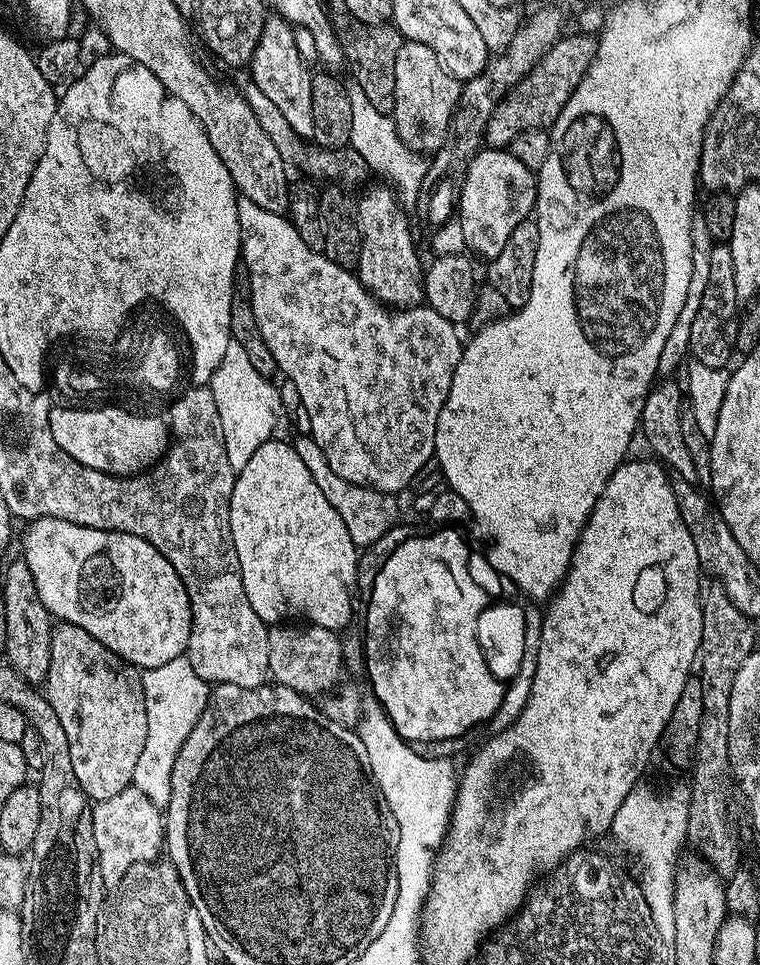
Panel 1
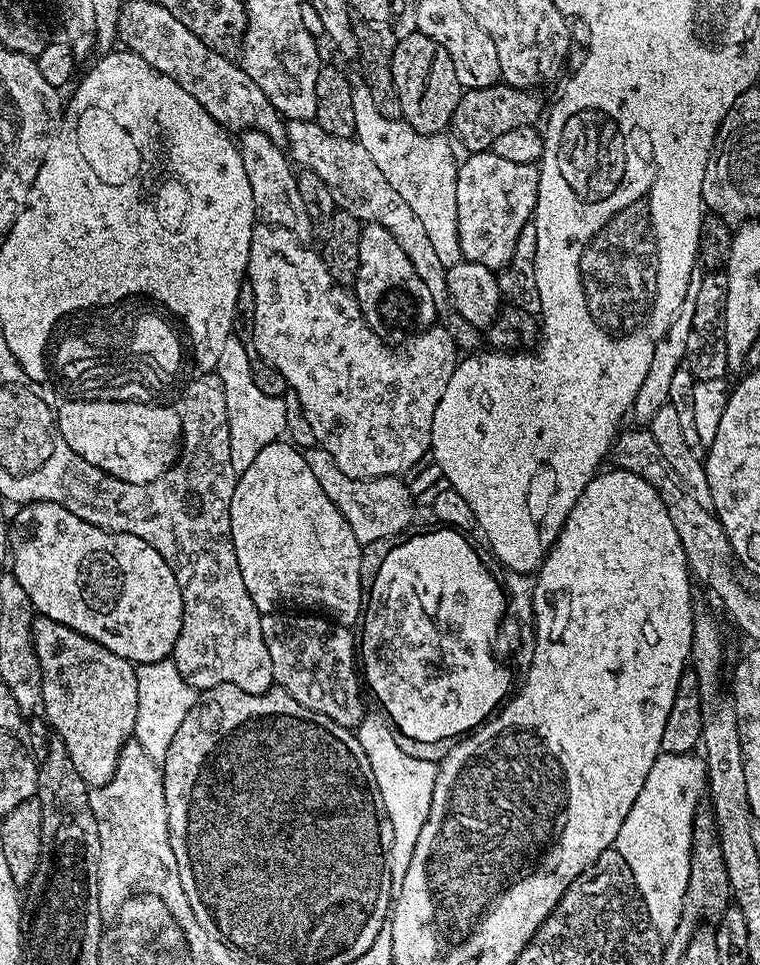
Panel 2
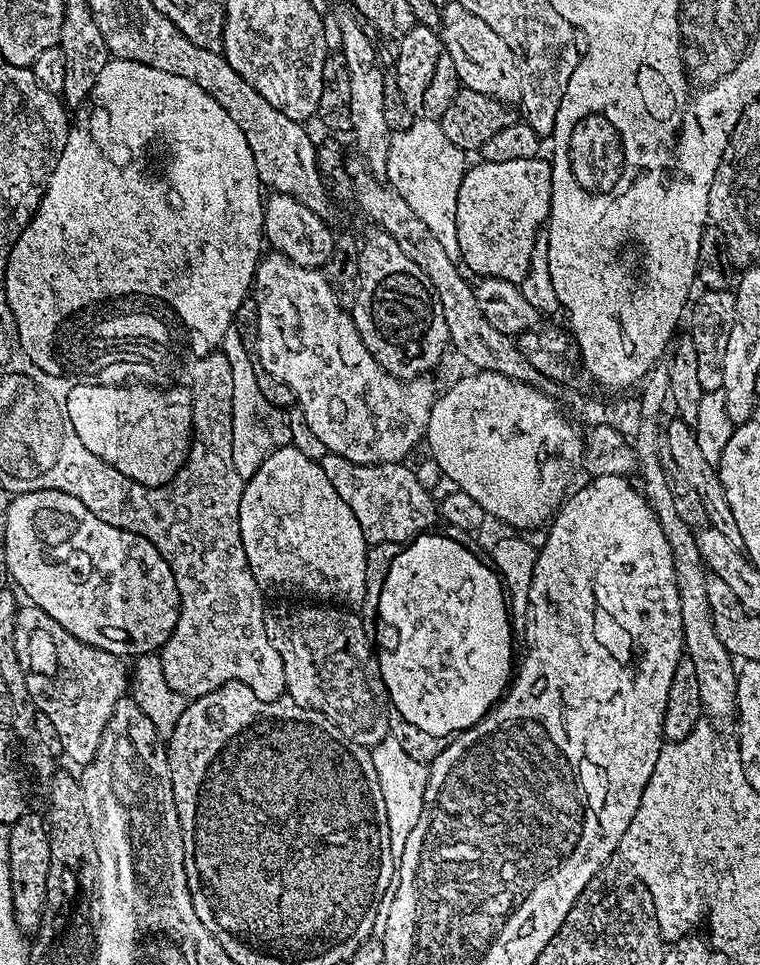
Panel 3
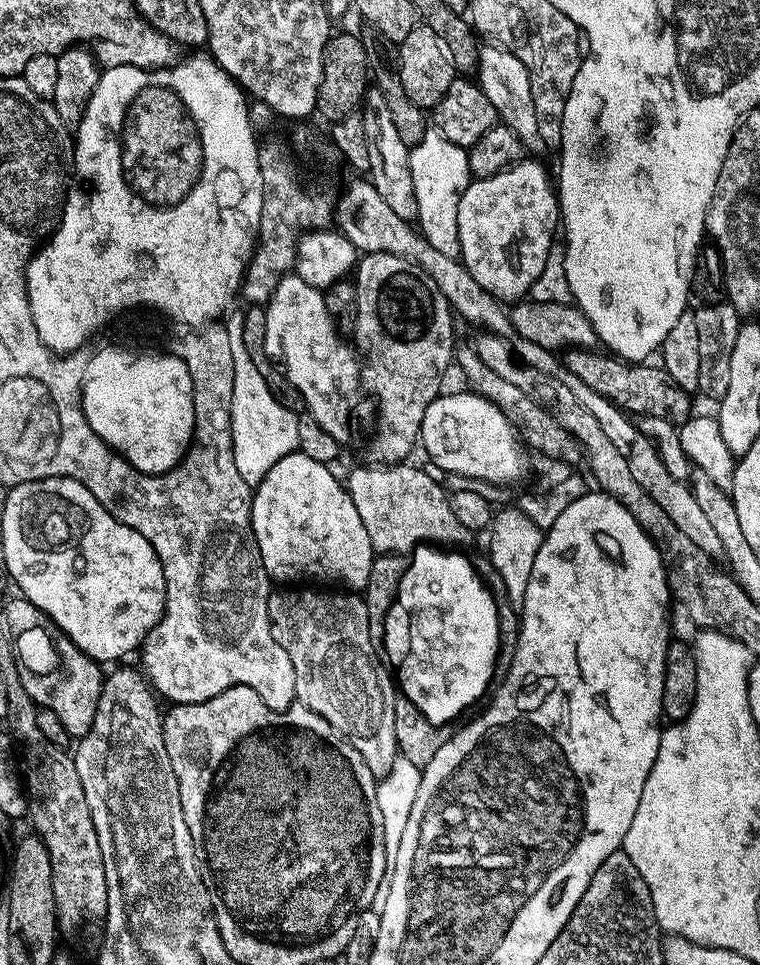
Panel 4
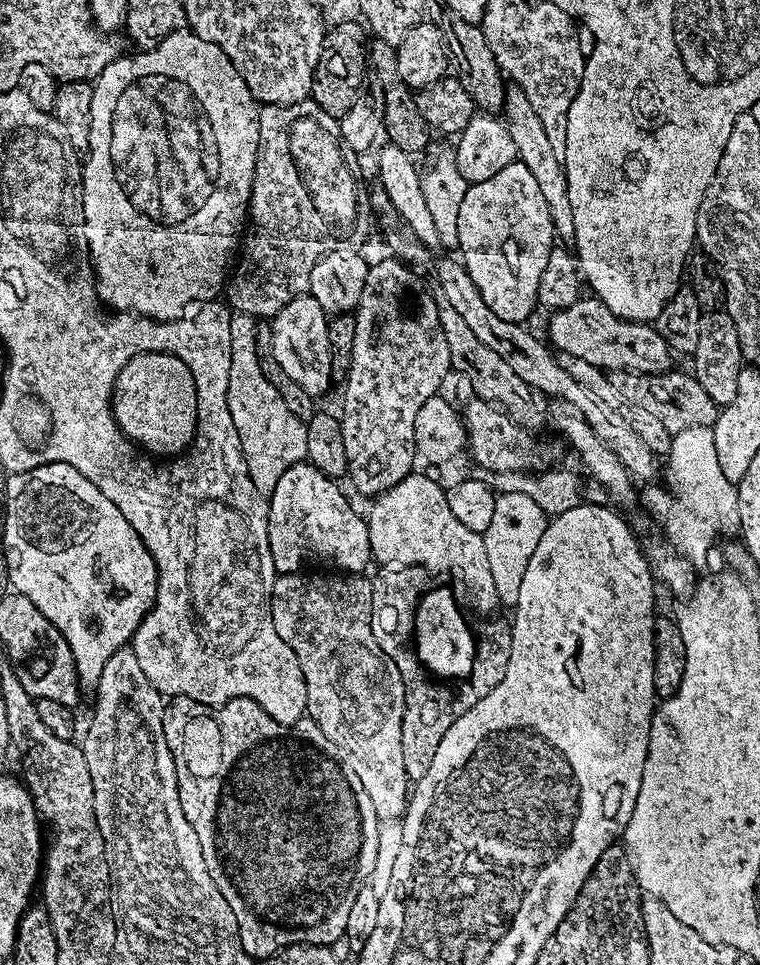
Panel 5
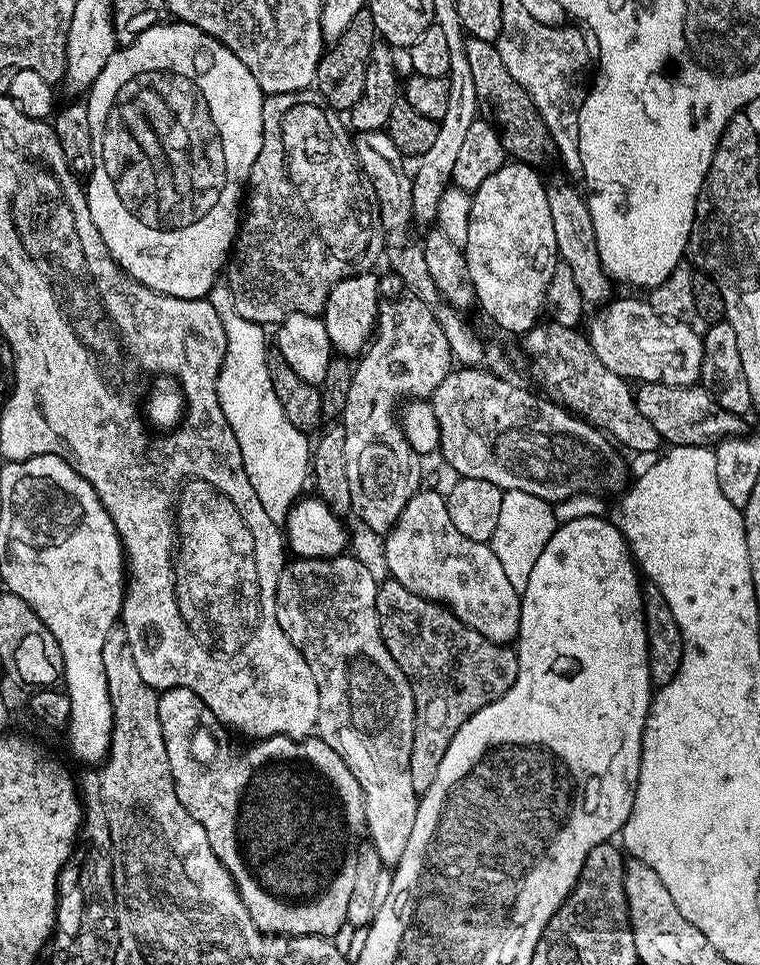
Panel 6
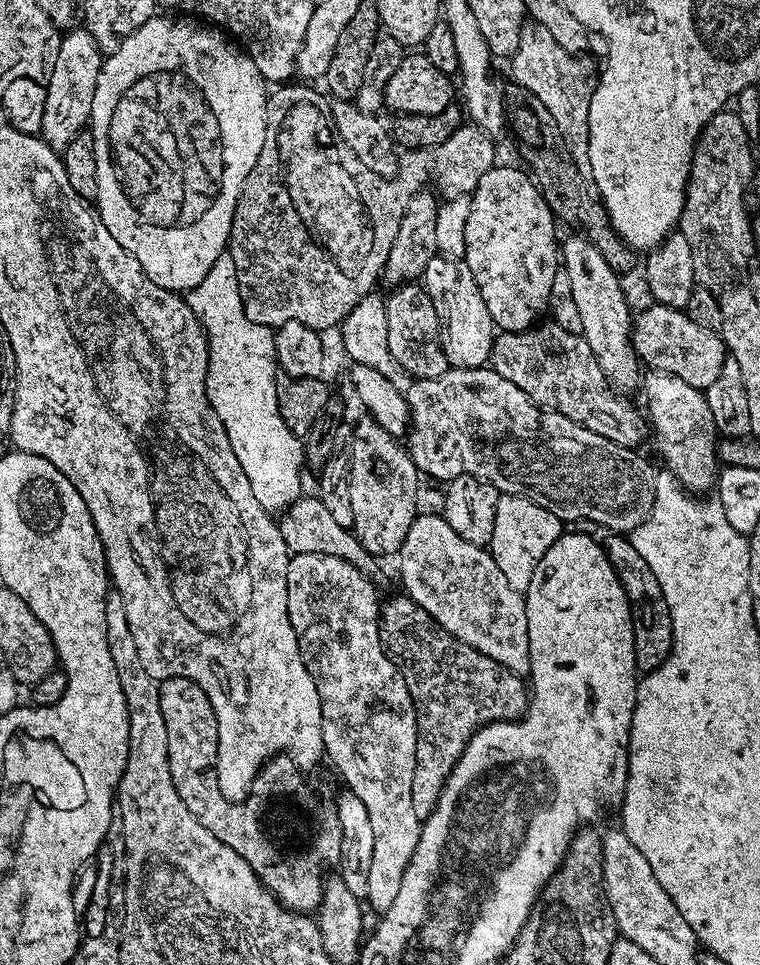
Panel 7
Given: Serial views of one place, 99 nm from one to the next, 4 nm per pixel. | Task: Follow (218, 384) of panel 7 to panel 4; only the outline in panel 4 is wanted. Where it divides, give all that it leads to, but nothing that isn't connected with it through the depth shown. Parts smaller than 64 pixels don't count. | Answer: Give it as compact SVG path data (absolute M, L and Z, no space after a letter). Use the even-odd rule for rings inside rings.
M229 311L226 327L230 334L230 354L234 354L234 394L232 395L232 445L234 446L234 466L242 474L242 482L253 486L260 484L262 478L286 454L297 451L298 440L297 413L291 412L266 386L266 378L258 374L258 366L250 359L250 353L242 343L243 311Z

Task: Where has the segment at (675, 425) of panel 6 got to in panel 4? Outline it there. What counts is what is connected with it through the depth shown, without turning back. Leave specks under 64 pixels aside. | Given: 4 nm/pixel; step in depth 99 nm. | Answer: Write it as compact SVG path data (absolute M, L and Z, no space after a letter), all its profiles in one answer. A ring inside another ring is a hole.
M569 348L563 353L562 360L568 372L631 415L666 418L675 424L681 424L691 417L691 395L682 390L661 365L650 366L651 363L648 362L631 364L608 354L598 353L599 351L591 349Z

